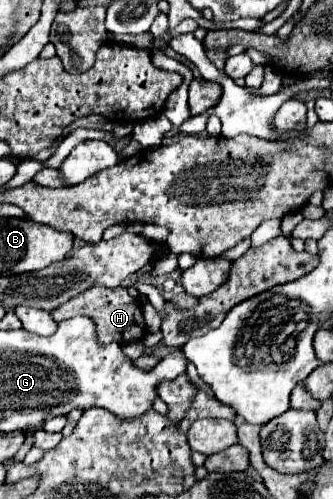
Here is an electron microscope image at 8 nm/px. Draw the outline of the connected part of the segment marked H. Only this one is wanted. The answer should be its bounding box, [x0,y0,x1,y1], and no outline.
[51,285,147,345]

